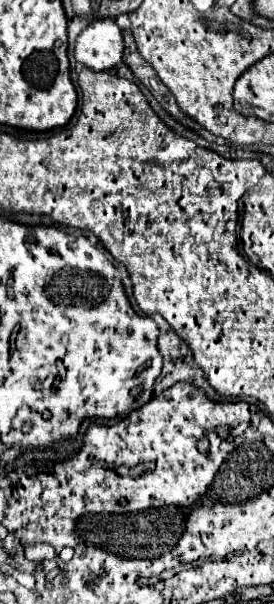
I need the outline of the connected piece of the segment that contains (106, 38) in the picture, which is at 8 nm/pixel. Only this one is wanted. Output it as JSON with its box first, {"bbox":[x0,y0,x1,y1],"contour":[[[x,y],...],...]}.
{"bbox":[76,19,122,71],"contour":[[[100,19],[90,23],[76,39],[76,61],[94,71],[116,67],[122,61],[122,51],[122,29],[114,19]]]}

